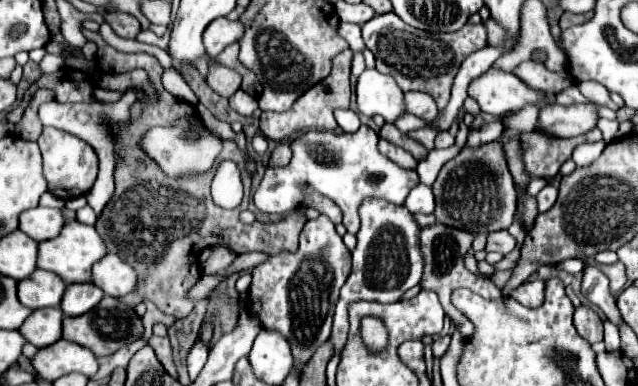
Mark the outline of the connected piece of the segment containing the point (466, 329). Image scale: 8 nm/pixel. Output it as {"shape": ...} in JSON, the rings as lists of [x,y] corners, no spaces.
{"shape":[[[435,223],[431,227],[421,229],[421,251],[423,251],[423,259],[425,259],[425,273],[423,273],[421,289],[431,289],[431,291],[437,293],[445,314],[449,316],[459,332],[465,335],[465,338],[473,335],[473,323],[453,307],[451,303],[453,289],[467,287],[467,289],[471,289],[473,293],[479,293],[485,299],[501,299],[503,297],[501,289],[497,289],[497,285],[493,281],[481,279],[481,277],[477,277],[477,275],[473,275],[471,271],[465,269],[463,255],[471,249],[471,243],[473,243],[471,233],[465,233],[465,231],[459,231],[459,229],[449,229],[441,223]]]}

